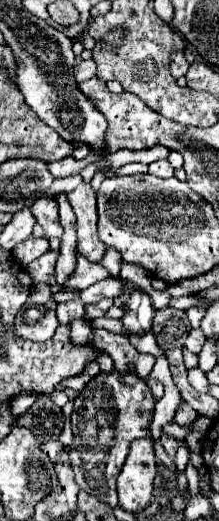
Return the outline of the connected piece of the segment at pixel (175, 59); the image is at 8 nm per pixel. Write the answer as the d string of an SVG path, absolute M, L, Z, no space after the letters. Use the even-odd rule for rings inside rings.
M180 51L180 53L174 53L174 55L170 57L170 71L172 71L172 75L174 75L176 79L182 77L182 75L186 75L188 67L190 67L190 63L184 59L182 51Z

